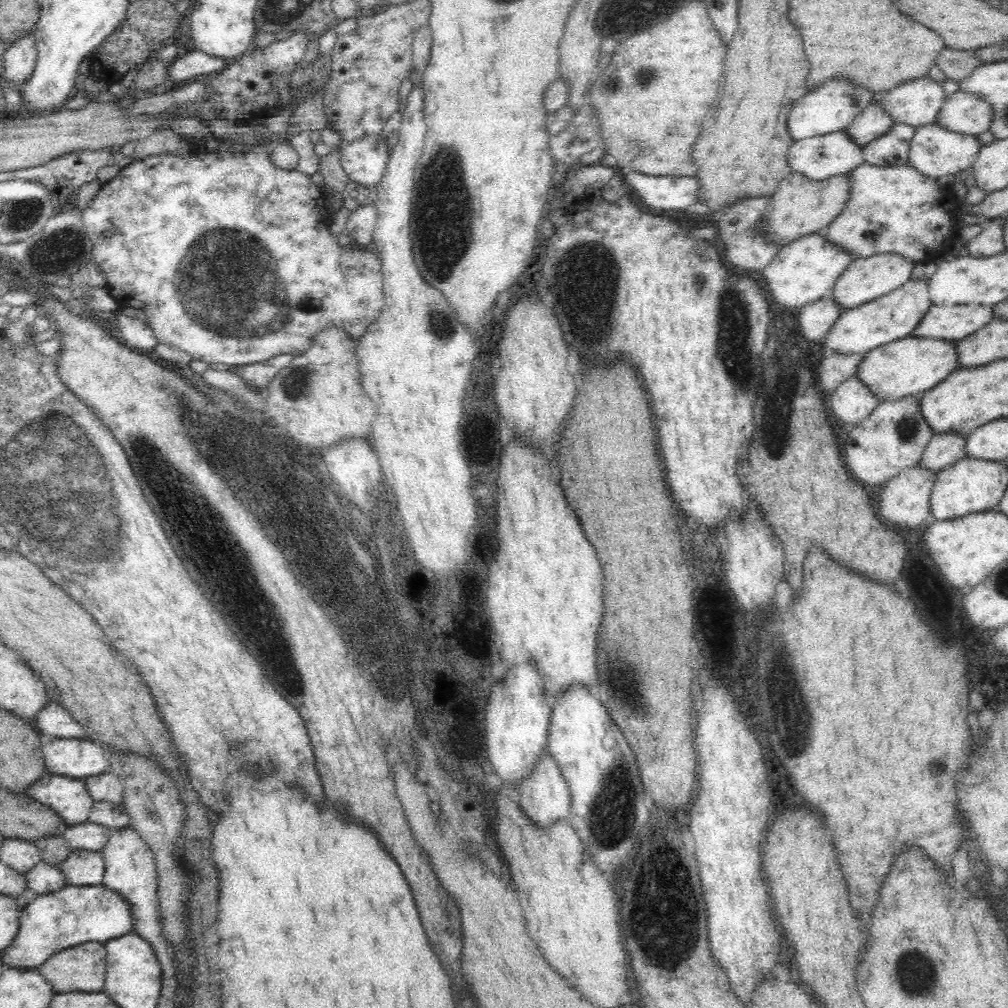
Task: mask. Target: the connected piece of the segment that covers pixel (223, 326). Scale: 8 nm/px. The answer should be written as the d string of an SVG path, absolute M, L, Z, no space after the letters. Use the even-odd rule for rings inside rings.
M264 119L240 120L241 136L244 138L222 140L216 152L200 148L200 150L190 150L182 156L158 154L158 156L145 156L140 160L129 159L127 166L121 168L114 179L101 184L87 208L82 210L85 233L93 242L94 262L106 274L106 287L118 302L118 306L131 306L144 311L147 325L153 330L158 342L177 346L180 350L188 352L193 360L202 360L208 364L228 364L236 367L264 362L278 355L296 356L303 353L310 346L313 336L326 327L340 327L357 340L366 332L369 324L378 318L384 306L382 265L375 251L371 247L360 249L353 245L344 247L336 244L337 237L330 234L330 227L326 226L331 223L331 215L327 212L325 204L326 191L319 184L313 183L311 176L302 171L284 170L273 166L270 161L270 150L273 146L268 142L272 134L266 134L266 136L245 134L243 124L254 128L258 121L259 124L264 124ZM212 230L214 230L214 236L206 236ZM190 250L192 250L192 260L182 260L188 256Z

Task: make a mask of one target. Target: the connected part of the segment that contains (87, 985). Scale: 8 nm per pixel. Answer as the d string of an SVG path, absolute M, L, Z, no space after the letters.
M85 942L56 952L36 969L52 985L55 993L101 992L105 985L106 954L104 943Z

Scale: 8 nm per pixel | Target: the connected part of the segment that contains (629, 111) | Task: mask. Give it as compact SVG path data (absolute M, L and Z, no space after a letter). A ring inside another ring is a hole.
M686 2L662 24L646 28L642 34L628 36L613 52L608 67L599 71L592 81L588 104L595 107L600 123L600 135L606 143L606 160L615 168L631 168L647 176L692 176L696 164L692 162L692 146L702 130L702 118L710 110L710 102L716 100L720 78L724 74L724 60L728 48L714 30L708 9L703 2ZM662 86L662 96L654 96Z

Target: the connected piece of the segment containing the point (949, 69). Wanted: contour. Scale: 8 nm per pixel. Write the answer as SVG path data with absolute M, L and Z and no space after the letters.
M945 47L938 55L935 64L944 72L948 80L962 82L964 78L970 77L985 63L972 51L953 50Z

